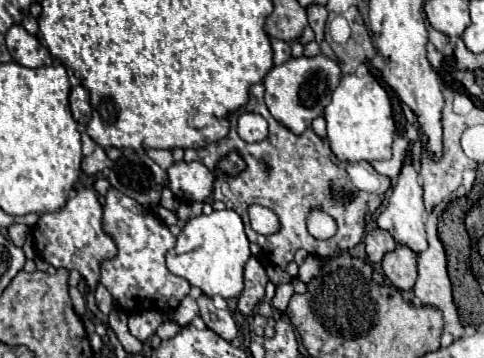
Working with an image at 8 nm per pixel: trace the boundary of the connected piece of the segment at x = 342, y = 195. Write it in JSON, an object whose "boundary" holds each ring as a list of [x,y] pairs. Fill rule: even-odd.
{"boundary":[[[262,84],[252,86],[248,104],[244,104],[240,110],[236,110],[230,116],[230,132],[228,132],[226,138],[222,138],[218,142],[212,142],[208,146],[196,148],[196,150],[188,148],[184,152],[184,160],[186,162],[198,160],[204,166],[208,166],[210,170],[214,170],[218,160],[222,156],[226,156],[228,152],[232,152],[232,150],[242,154],[242,158],[246,160],[246,170],[242,174],[238,174],[238,176],[218,176],[216,182],[214,182],[214,198],[222,200],[226,204],[226,208],[232,208],[234,212],[240,214],[240,218],[244,220],[244,228],[246,228],[248,240],[260,244],[260,248],[268,254],[268,258],[280,268],[286,268],[286,264],[294,258],[294,252],[298,248],[304,248],[308,254],[320,256],[320,258],[330,258],[340,250],[354,248],[364,236],[366,222],[372,218],[372,214],[382,204],[386,188],[390,188],[390,178],[388,176],[380,176],[368,162],[364,162],[364,166],[362,166],[370,174],[368,188],[364,188],[364,186],[356,188],[352,184],[352,180],[350,180],[350,174],[348,174],[352,164],[338,160],[332,154],[332,150],[328,148],[328,140],[326,140],[326,162],[324,162],[324,140],[320,136],[316,136],[312,128],[308,128],[304,134],[292,134],[288,128],[280,126],[270,116],[268,108],[264,104],[264,88],[262,88]],[[242,112],[258,112],[268,120],[270,134],[268,134],[266,140],[256,142],[256,144],[248,144],[238,136],[236,118]],[[250,204],[260,204],[260,206],[266,206],[266,208],[274,210],[278,214],[278,218],[280,218],[282,228],[272,236],[256,234],[250,228],[250,220],[248,220],[248,212],[246,212]],[[312,206],[318,206],[320,210],[324,210],[324,212],[328,212],[330,216],[336,218],[338,234],[334,238],[316,240],[316,238],[312,238],[308,234],[306,216],[312,210]]]}

